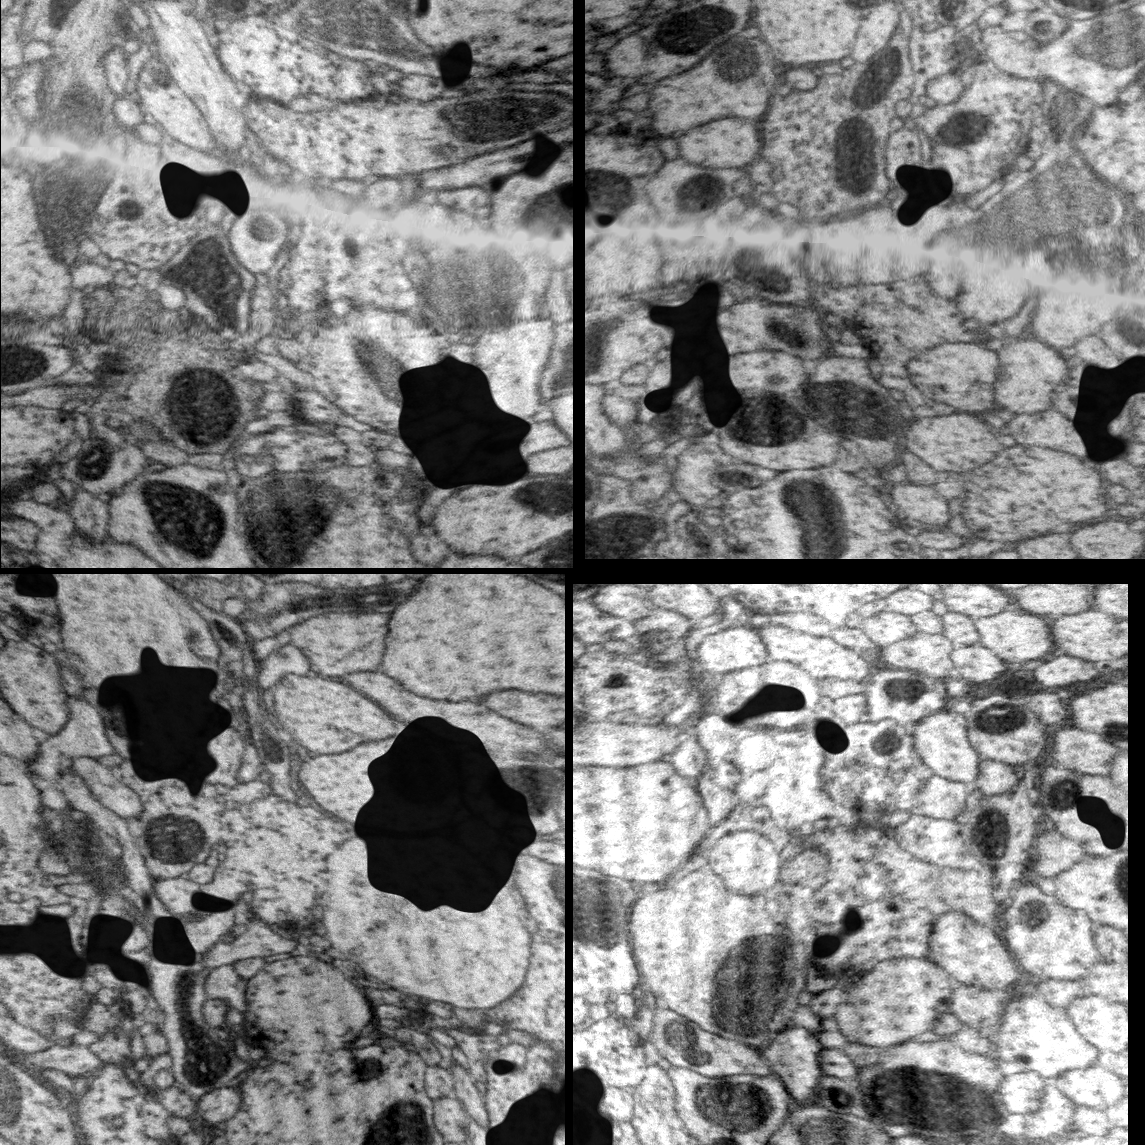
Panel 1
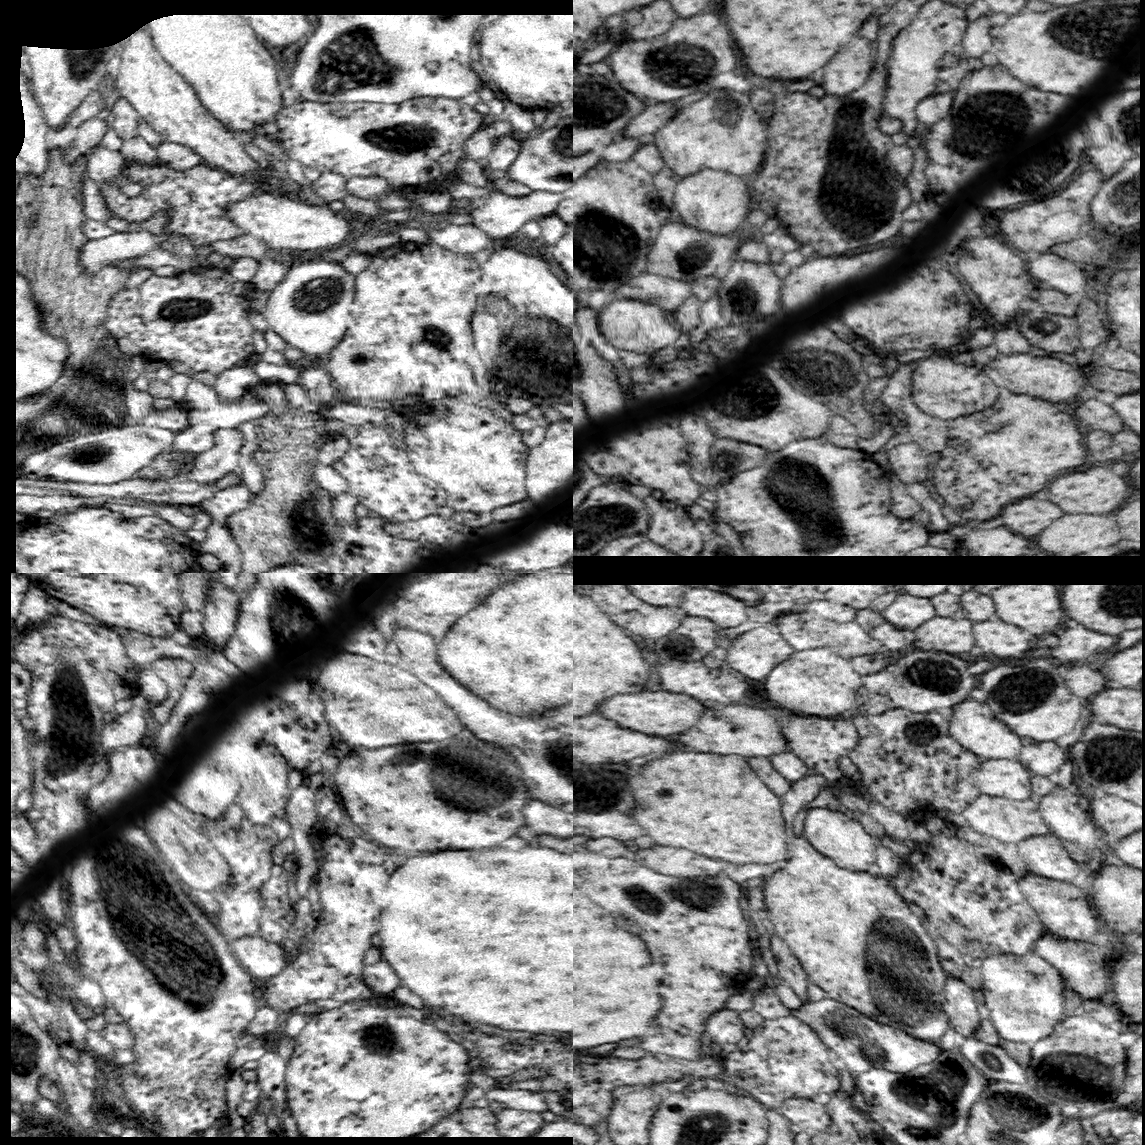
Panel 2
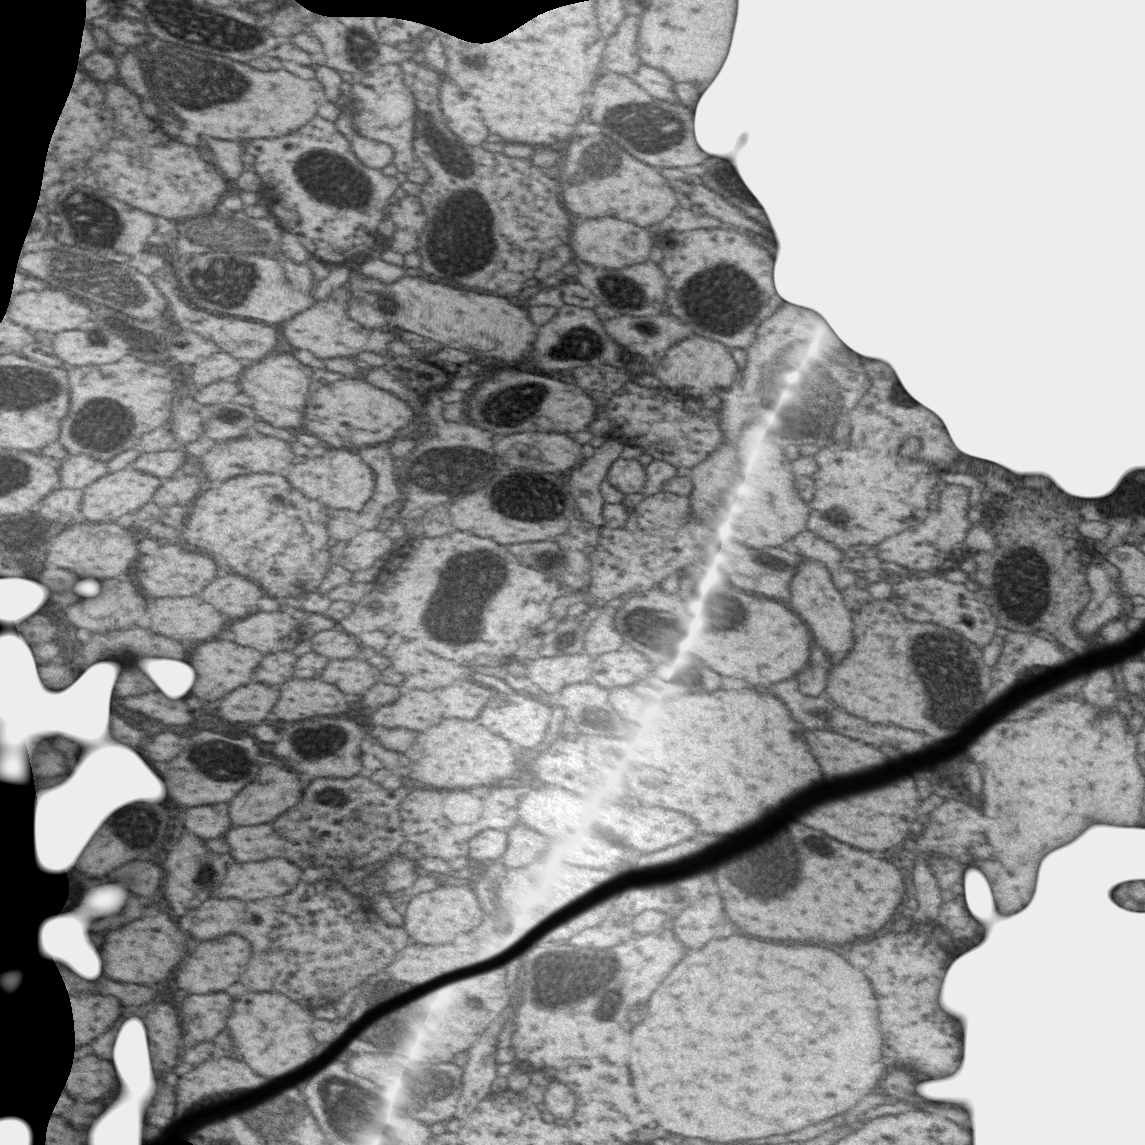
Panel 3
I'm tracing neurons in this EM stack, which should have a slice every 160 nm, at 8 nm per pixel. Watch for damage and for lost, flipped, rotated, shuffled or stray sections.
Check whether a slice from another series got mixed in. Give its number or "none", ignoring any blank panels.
none

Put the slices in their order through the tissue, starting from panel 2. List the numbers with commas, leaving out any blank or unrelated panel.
2, 3, 1

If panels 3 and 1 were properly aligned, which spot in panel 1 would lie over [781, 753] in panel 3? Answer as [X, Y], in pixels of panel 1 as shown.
[431, 631]

